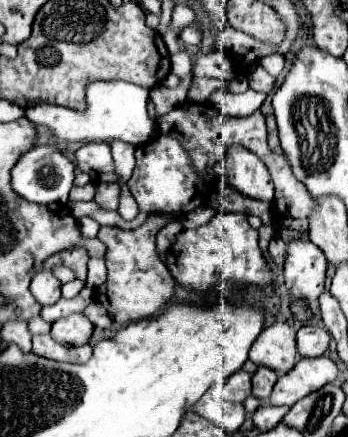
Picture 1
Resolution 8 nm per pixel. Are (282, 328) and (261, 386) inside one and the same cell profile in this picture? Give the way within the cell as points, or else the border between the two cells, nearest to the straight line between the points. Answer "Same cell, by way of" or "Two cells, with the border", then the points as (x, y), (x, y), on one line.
Two cells, with the border (258, 367), (264, 366), (268, 367), (268, 369), (273, 369), (279, 376)

